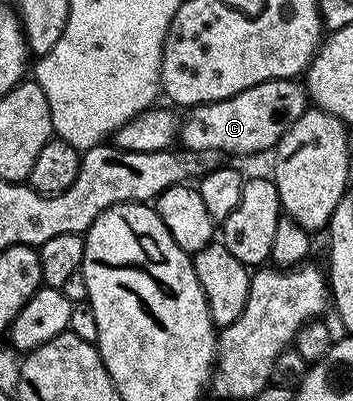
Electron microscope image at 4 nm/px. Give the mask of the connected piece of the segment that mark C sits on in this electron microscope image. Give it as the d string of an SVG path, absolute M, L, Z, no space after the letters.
M278 79L258 83L230 99L209 105L197 105L191 110L188 122L183 122L178 141L185 150L201 155L229 153L232 157L248 157L251 153L275 150L276 145L302 119L310 107L307 88L296 79Z

